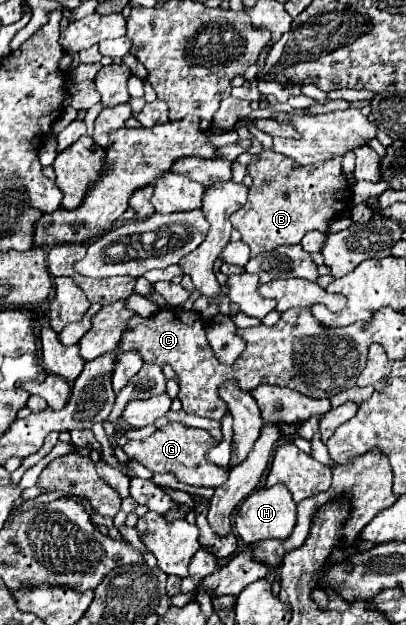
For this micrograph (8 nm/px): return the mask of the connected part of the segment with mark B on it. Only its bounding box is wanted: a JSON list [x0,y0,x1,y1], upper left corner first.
[231,150,351,258]

